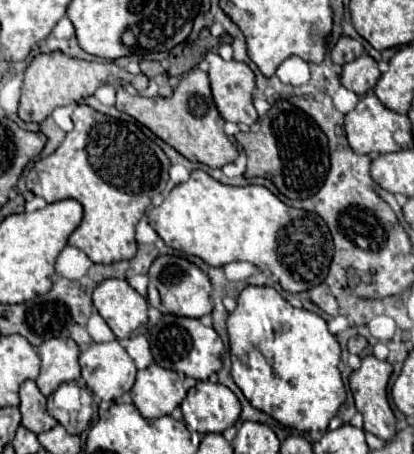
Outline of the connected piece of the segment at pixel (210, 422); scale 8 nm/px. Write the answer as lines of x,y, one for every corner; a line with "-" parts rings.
197,382
182,401
180,409
190,432
209,434
231,428
239,414
239,398
223,384

